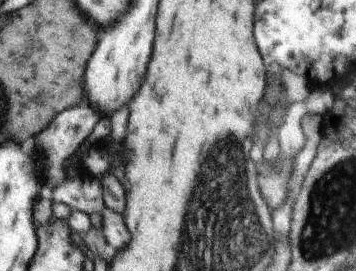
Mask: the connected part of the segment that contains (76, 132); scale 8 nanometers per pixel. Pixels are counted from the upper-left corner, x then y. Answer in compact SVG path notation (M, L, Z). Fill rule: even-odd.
M84 101L82 105L63 110L62 114L58 114L58 118L54 118L54 122L50 122L50 126L46 130L42 130L36 136L36 144L42 148L42 152L46 156L46 162L42 162L40 168L46 174L48 186L54 186L54 184L58 184L59 179L64 180L67 177L64 162L79 150L80 145L92 134L96 123L102 119L98 110L94 110L88 101Z

